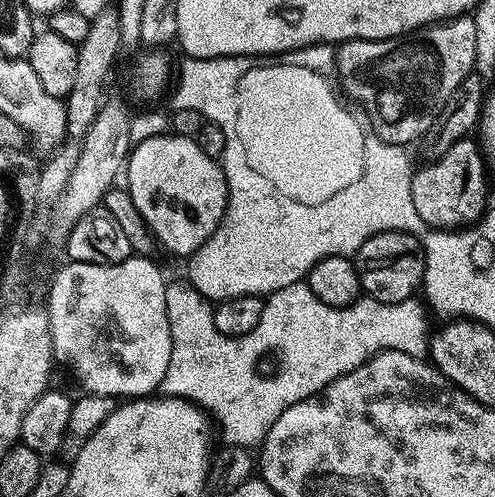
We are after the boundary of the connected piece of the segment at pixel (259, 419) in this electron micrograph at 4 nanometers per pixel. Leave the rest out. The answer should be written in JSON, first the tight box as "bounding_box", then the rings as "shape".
{"bounding_box":[160,280,430,446],"shape":[[[169,280],[164,291],[172,346],[170,367],[166,367],[160,389],[169,397],[183,397],[205,411],[210,410],[210,413],[212,400],[216,397],[216,406],[213,407],[211,416],[214,421],[216,416],[216,421],[224,432],[223,440],[229,445],[259,446],[270,427],[274,427],[278,415],[286,411],[286,407],[294,407],[294,403],[322,392],[334,379],[354,371],[375,353],[389,349],[421,359],[427,358],[430,353],[429,314],[425,306],[419,300],[416,302],[416,299],[387,305],[365,296],[344,309],[331,309],[317,299],[314,291],[310,291],[304,281],[299,281],[267,294],[262,307],[262,319],[258,319],[258,327],[254,327],[254,331],[241,337],[227,337],[218,331],[218,327],[214,327],[213,306],[208,298],[201,295],[193,285],[189,285],[187,280]]]}

